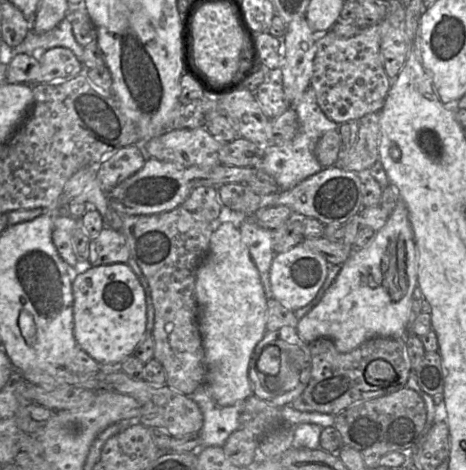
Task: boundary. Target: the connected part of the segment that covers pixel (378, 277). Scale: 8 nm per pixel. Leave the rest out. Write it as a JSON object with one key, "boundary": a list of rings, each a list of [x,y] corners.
{"boundary":[[[399,199],[386,224],[376,232],[374,240],[365,248],[354,249],[322,299],[298,321],[297,333],[307,344],[319,338],[329,338],[341,353],[350,352],[374,337],[403,339],[409,329],[409,311],[417,285],[416,243],[407,207]]]}

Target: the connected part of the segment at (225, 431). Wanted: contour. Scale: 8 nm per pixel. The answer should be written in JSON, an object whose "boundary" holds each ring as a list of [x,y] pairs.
{"boundary":[[[206,385],[189,397],[198,404],[203,414],[204,424],[200,430],[202,446],[223,447],[229,436],[240,428],[244,401],[231,406],[220,406],[214,401]]]}

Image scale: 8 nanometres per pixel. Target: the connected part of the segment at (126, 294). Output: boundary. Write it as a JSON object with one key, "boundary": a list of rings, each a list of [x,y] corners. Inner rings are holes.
{"boundary":[[[127,264],[92,266],[74,278],[72,293],[73,332],[78,347],[102,368],[117,368],[133,355],[146,332],[146,297],[139,279]]]}

